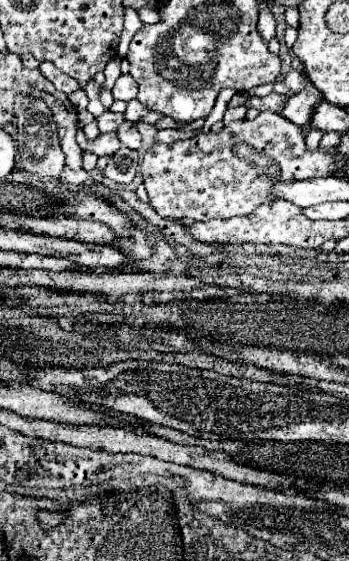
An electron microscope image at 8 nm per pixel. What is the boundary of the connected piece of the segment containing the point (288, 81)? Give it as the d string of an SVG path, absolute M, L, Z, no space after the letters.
M290 70L290 72L286 74L286 78L284 78L284 84L286 84L286 88L288 88L290 92L298 92L298 90L302 90L302 86L304 86L304 76L302 76L300 72L296 72L296 70Z

